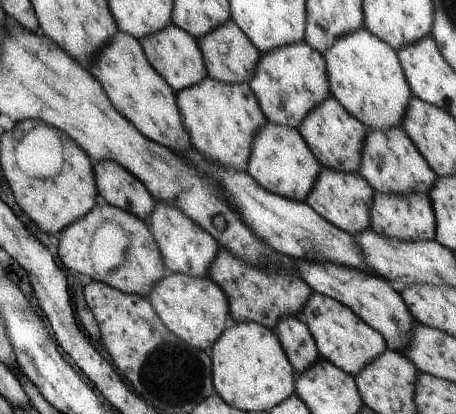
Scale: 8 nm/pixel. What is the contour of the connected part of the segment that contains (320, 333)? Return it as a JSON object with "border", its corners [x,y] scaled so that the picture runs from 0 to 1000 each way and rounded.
{"border":[[[689,705],[671,742],[651,761],[656,773],[675,783],[704,862],[761,896],[768,906],[789,903],[851,843],[844,812],[836,802],[811,790],[811,783],[805,783],[759,734],[711,710]]]}

